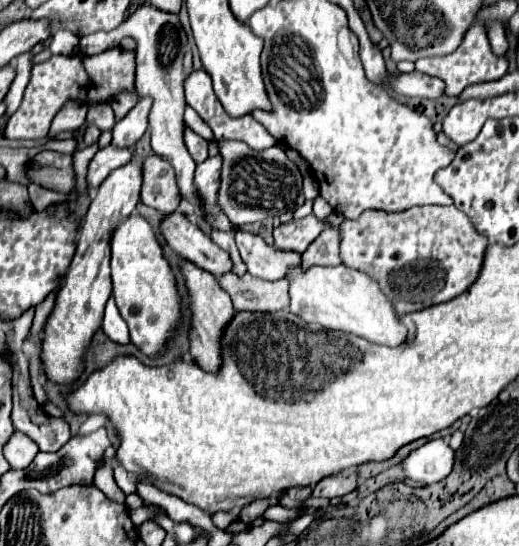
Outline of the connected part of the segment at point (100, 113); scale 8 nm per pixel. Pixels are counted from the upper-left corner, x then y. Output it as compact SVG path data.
M103 103L103 105L89 107L87 121L93 123L93 125L97 125L101 131L111 131L113 125L115 125L115 117L113 117L111 105L109 103Z

